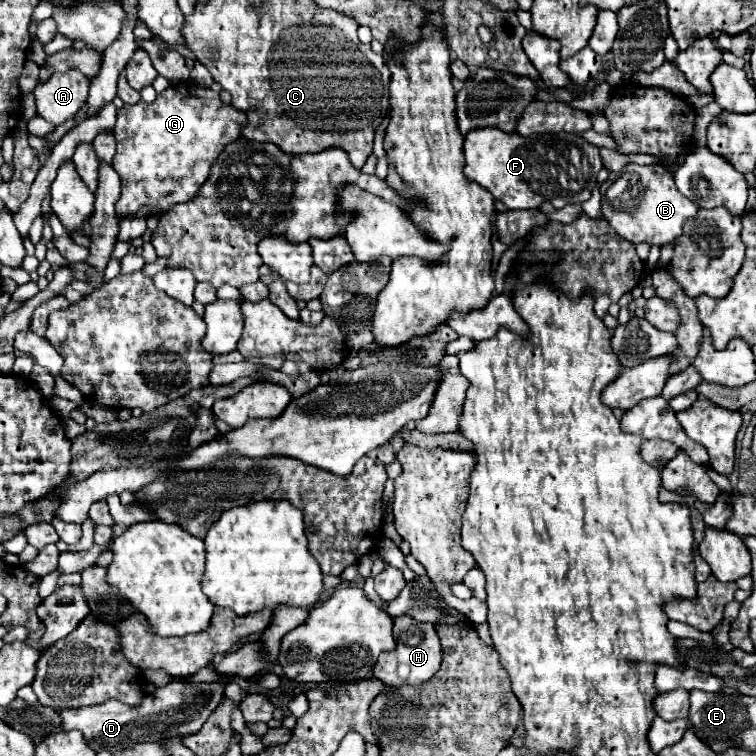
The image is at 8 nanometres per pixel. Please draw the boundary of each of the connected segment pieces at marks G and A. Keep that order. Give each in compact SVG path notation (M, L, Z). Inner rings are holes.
M180 82L166 88L152 104L140 102L138 106L124 106L118 112L118 122L114 126L116 132L116 156L114 170L122 180L122 196L116 202L116 210L120 216L134 214L140 206L156 206L160 212L168 210L174 204L188 202L196 196L200 186L206 182L210 174L210 166L226 148L226 144L238 140L242 136L242 128L246 122L246 114L236 110L232 104L224 104L216 92L210 88L200 88L194 82Z
M78 70L66 74L54 74L46 84L38 84L34 90L38 114L54 126L74 118L88 100L90 80Z

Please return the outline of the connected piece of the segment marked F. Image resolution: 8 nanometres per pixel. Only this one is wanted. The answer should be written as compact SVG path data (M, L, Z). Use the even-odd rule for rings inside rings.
M496 128L470 130L464 138L464 156L466 166L464 174L484 186L496 200L500 200L508 210L520 208L538 208L542 202L552 202L554 208L564 208L566 204L582 204L590 198L590 192L596 186L596 174L602 168L598 148L588 144L578 134L542 134L542 136L518 136L516 132L506 134Z

